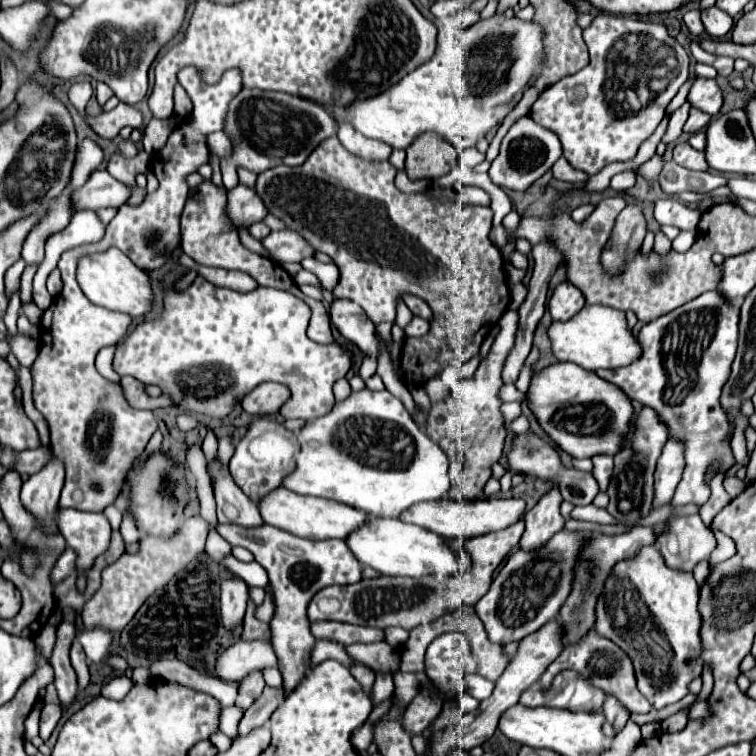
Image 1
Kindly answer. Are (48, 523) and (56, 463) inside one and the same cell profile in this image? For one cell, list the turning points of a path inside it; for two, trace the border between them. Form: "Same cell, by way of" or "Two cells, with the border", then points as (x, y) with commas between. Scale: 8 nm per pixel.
Same cell, by way of (41, 505)

